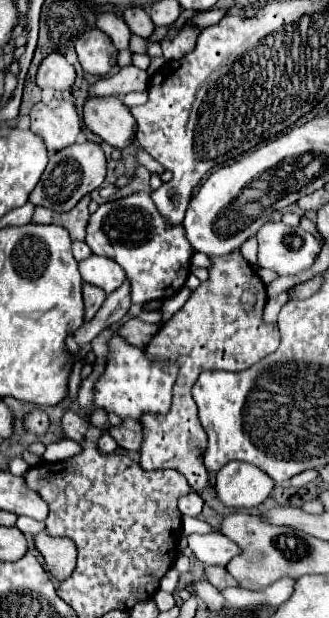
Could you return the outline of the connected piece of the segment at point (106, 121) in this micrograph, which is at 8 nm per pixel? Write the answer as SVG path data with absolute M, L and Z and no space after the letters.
M89 97L83 107L83 121L115 149L125 149L135 139L135 121L117 97Z

